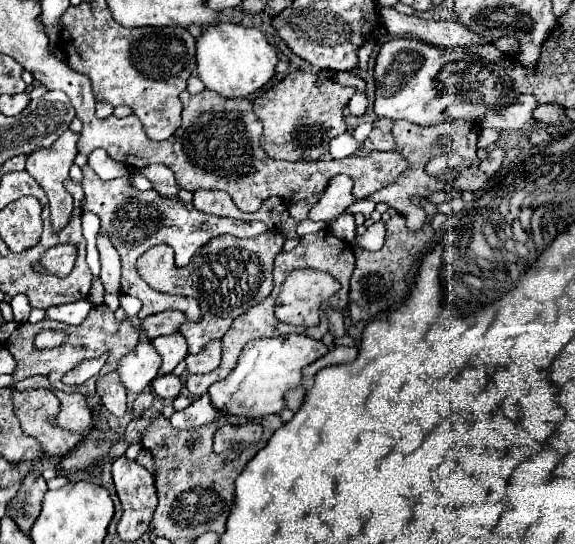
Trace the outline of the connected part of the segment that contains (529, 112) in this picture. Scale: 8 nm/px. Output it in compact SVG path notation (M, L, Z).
M521 94L519 100L505 108L501 114L487 114L483 126L485 128L499 128L499 130L521 130L527 124L533 124L533 112L539 106L533 94Z

